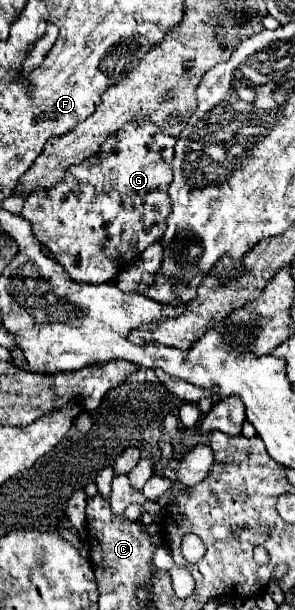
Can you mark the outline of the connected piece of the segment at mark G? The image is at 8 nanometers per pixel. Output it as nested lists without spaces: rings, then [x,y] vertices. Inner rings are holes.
[[[138,120],[138,124],[126,124],[126,128],[122,132],[118,132],[118,136],[110,136],[110,140],[106,140],[106,144],[102,144],[102,148],[100,148],[100,152],[96,156],[92,156],[90,160],[84,160],[78,166],[70,166],[70,170],[66,172],[66,178],[62,182],[58,182],[54,188],[50,188],[50,190],[36,190],[36,192],[32,192],[26,198],[22,216],[32,224],[32,232],[38,238],[38,242],[52,252],[52,256],[54,256],[54,260],[58,264],[66,266],[66,272],[72,276],[72,280],[86,282],[86,284],[104,284],[104,282],[110,282],[110,280],[116,278],[116,274],[124,266],[128,266],[148,246],[152,246],[154,242],[158,242],[162,238],[162,228],[166,228],[166,216],[170,214],[170,198],[166,196],[166,192],[168,192],[168,186],[170,186],[170,180],[172,180],[172,168],[170,168],[170,164],[172,164],[172,156],[174,156],[174,144],[176,144],[176,138],[160,134],[154,128],[154,124],[150,124],[150,120]]]

